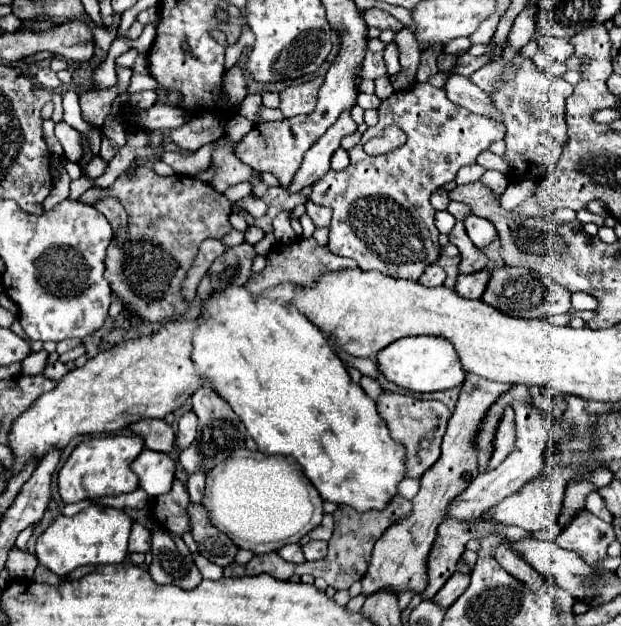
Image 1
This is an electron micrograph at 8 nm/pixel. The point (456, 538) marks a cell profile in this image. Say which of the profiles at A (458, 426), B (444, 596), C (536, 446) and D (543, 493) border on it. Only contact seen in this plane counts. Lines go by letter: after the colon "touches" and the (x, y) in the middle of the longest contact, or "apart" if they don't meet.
A: touches (428, 554)
B: touches (443, 585)
C: touches (462, 521)
D: touches (517, 526)

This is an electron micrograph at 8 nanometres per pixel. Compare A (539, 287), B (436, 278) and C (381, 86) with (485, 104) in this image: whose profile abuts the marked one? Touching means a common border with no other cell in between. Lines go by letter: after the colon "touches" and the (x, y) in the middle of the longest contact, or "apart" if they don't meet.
A: apart
B: apart
C: apart

